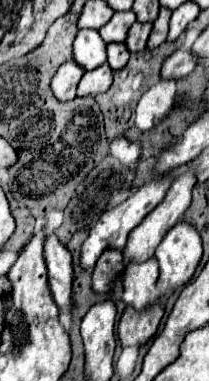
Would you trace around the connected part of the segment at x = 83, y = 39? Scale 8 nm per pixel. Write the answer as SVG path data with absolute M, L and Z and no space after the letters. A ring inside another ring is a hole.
M84 28L74 40L74 60L84 70L94 70L106 62L106 42L98 30Z

